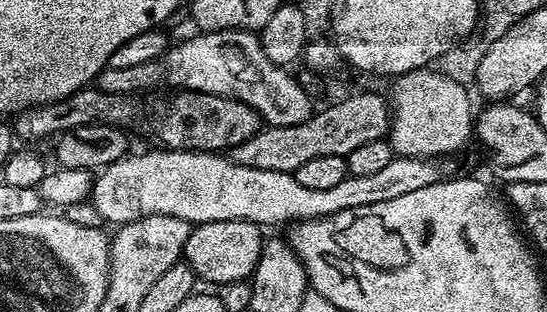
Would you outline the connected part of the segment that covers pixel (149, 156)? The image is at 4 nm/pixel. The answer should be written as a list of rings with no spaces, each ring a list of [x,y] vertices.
[[[155,150],[159,152],[143,152],[140,156],[128,154],[123,159],[113,162],[108,168],[102,169],[94,177],[89,203],[96,208],[97,214],[103,222],[111,226],[120,224],[128,224],[137,218],[149,218],[149,214],[169,214],[173,218],[185,218],[192,226],[196,224],[204,224],[205,222],[221,222],[222,220],[244,220],[245,222],[253,222],[260,226],[268,226],[267,224],[284,224],[290,225],[292,222],[300,220],[316,220],[322,216],[329,214],[337,214],[341,210],[353,210],[357,206],[373,206],[373,202],[389,202],[389,198],[401,198],[401,194],[410,194],[413,190],[421,190],[421,186],[429,186],[440,179],[438,163],[432,162],[430,159],[421,156],[395,156],[387,166],[376,171],[374,174],[368,174],[361,177],[347,175],[345,179],[338,185],[333,186],[329,190],[312,190],[306,186],[301,186],[301,182],[297,182],[297,178],[290,172],[282,172],[281,170],[253,170],[253,166],[241,166],[237,162],[233,162],[226,155],[217,152],[173,152],[170,150]]]

